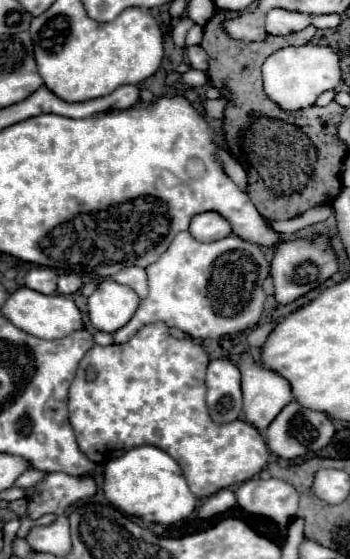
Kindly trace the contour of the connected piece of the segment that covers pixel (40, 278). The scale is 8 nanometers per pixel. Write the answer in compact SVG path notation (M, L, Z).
M37 266L27 272L25 286L31 290L37 290L41 294L53 294L57 288L57 274L51 268Z

